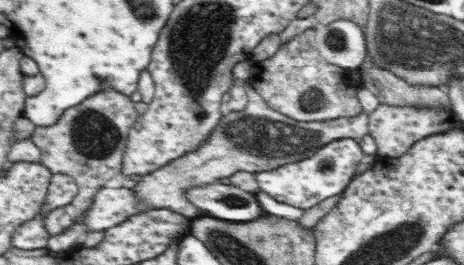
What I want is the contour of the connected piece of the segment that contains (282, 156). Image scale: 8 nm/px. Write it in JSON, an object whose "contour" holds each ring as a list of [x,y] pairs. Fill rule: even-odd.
{"contour":[[[250,81],[243,84],[248,103],[239,112],[223,116],[206,141],[198,149],[172,160],[155,172],[143,175],[131,188],[151,208],[167,208],[191,219],[207,215],[204,210],[189,204],[186,192],[193,187],[224,182],[236,172],[249,173],[273,170],[283,164],[313,156],[318,147],[339,139],[363,138],[368,133],[369,113],[362,109],[357,117],[334,119],[330,122],[299,122],[273,110],[253,88]]]}

